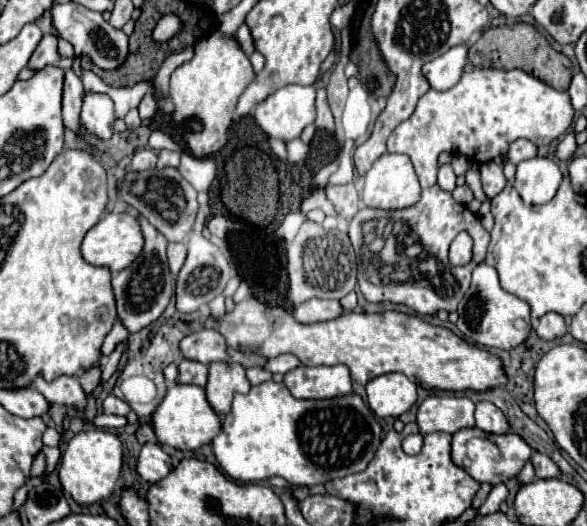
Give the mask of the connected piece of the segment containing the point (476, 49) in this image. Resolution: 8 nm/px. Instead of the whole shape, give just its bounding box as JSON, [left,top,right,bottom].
[469,22,571,90]

